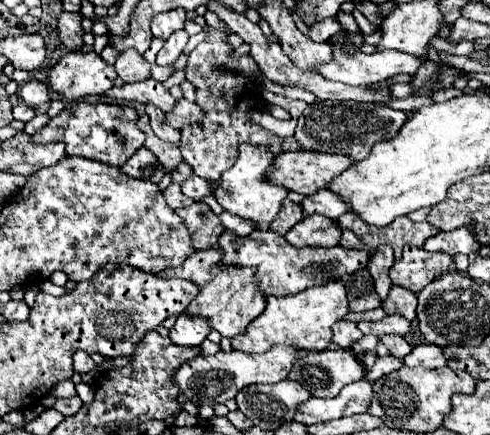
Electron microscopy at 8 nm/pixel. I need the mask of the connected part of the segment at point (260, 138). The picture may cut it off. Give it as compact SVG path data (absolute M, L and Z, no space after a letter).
M205 26L207 30L207 38L205 42L201 42L189 56L187 56L187 66L185 66L185 78L187 82L191 82L197 88L197 98L195 104L203 110L203 118L195 124L189 124L181 130L181 154L185 158L185 162L193 168L193 172L201 178L207 180L219 180L221 174L233 166L233 162L239 156L239 144L247 142L253 146L265 146L269 152L273 152L275 156L279 156L283 152L283 138L265 130L263 126L255 124L249 118L249 112L253 112L253 106L259 106L259 98L257 92L253 92L253 82L257 86L257 78L263 76L263 72L259 70L257 62L251 56L241 56L241 58L233 58L233 48L225 42L225 38L229 36L227 32L221 32L217 28Z

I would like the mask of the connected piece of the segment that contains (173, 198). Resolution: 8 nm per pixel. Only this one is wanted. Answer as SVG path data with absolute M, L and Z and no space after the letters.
M169 184L165 190L163 190L163 196L165 196L165 202L169 208L187 208L189 204L193 204L193 200L189 200L183 192L181 192L181 186L179 184Z

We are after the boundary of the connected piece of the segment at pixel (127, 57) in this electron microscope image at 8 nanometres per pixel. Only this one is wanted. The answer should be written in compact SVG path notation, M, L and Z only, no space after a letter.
M123 52L114 67L117 76L129 84L149 79L151 76L151 64L139 52Z

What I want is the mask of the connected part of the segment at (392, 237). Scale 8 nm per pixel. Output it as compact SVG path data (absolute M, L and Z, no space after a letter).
M353 212L341 214L337 218L337 224L345 230L353 230L357 234L359 240L363 240L369 248L379 248L381 244L389 244L395 250L395 258L401 258L401 250L405 244L417 246L421 248L425 244L427 238L439 234L439 228L431 226L429 222L413 222L407 216L399 216L397 220L393 220L393 224L389 224L389 228L373 228L369 224L365 224L363 220L357 220L357 216L353 216Z

